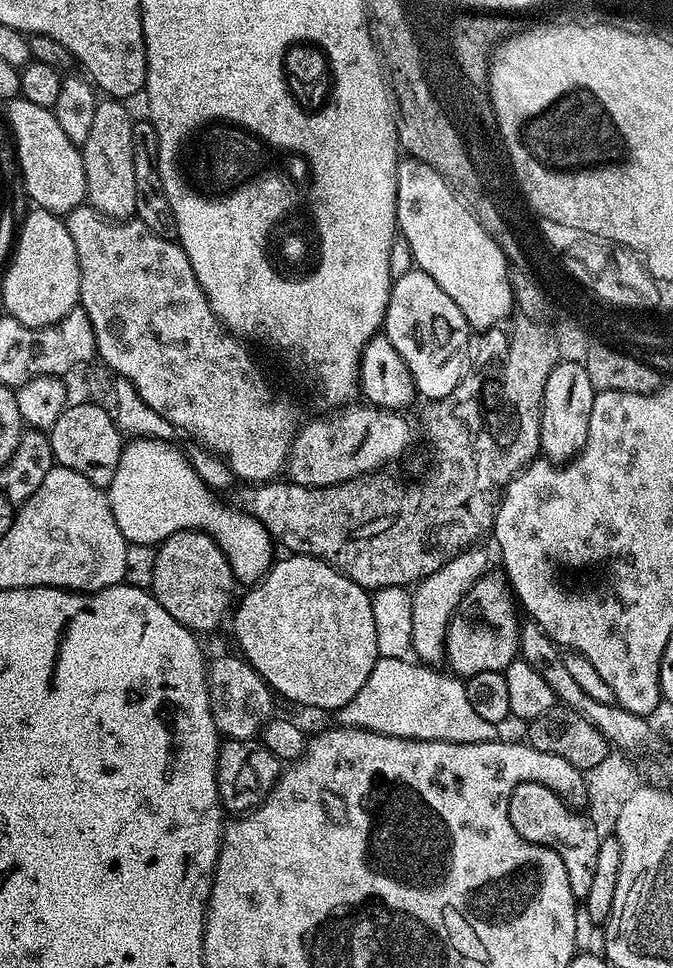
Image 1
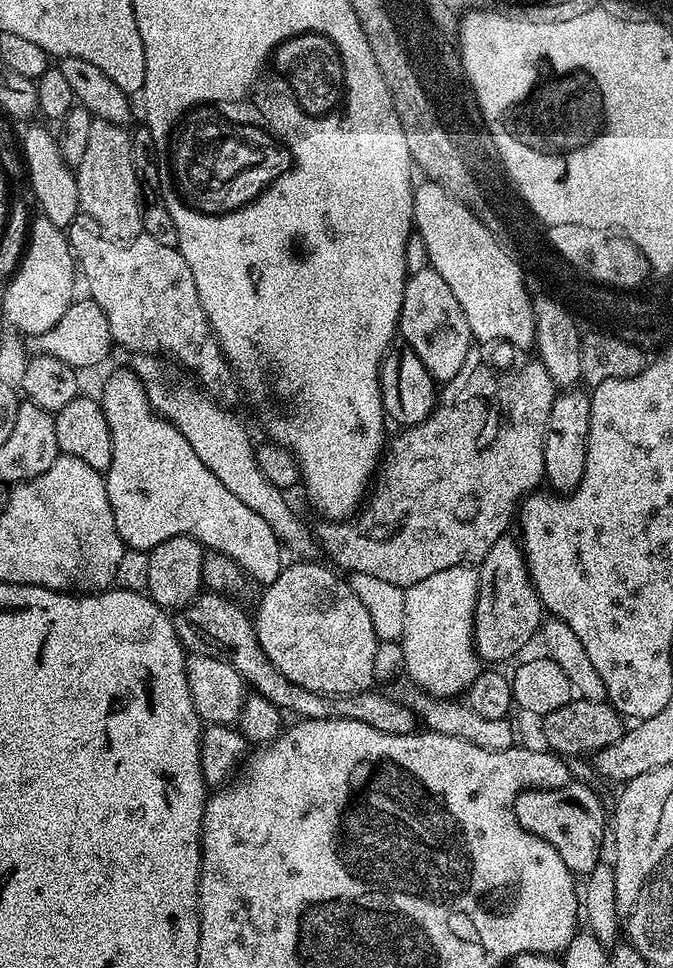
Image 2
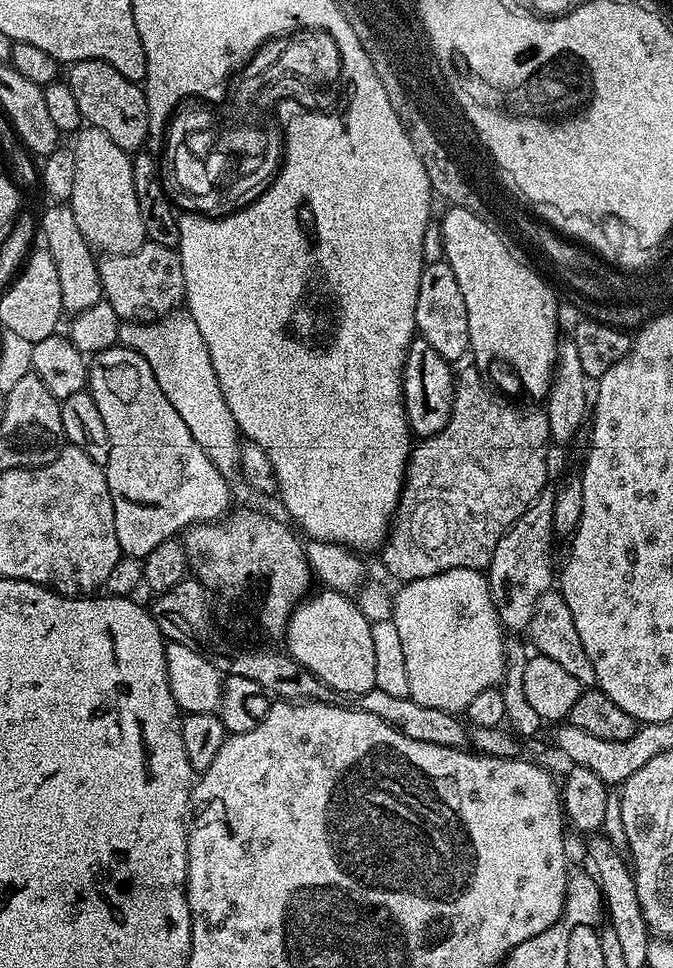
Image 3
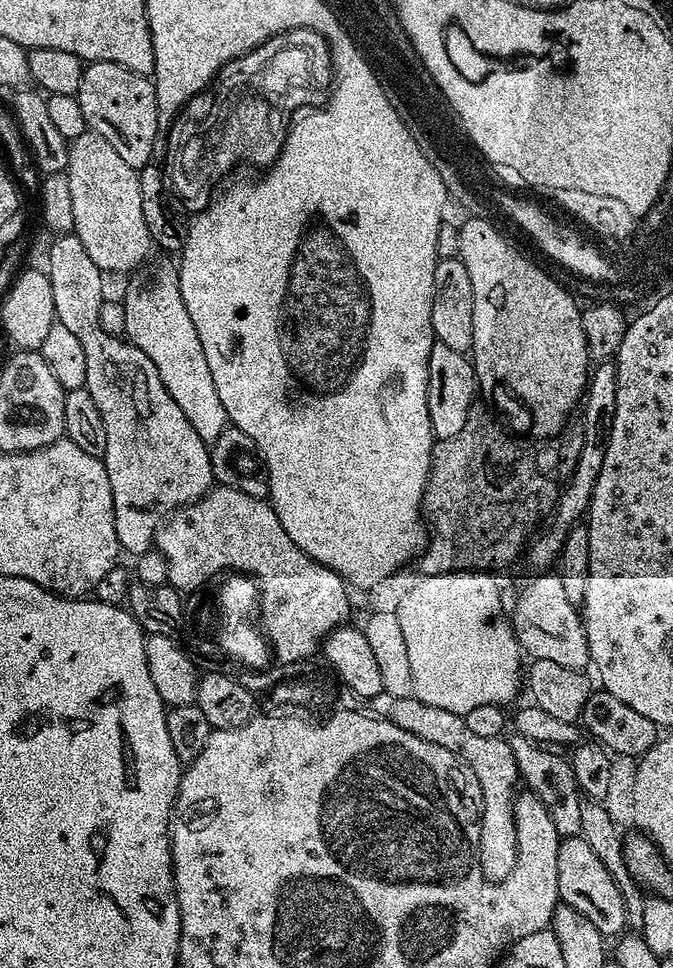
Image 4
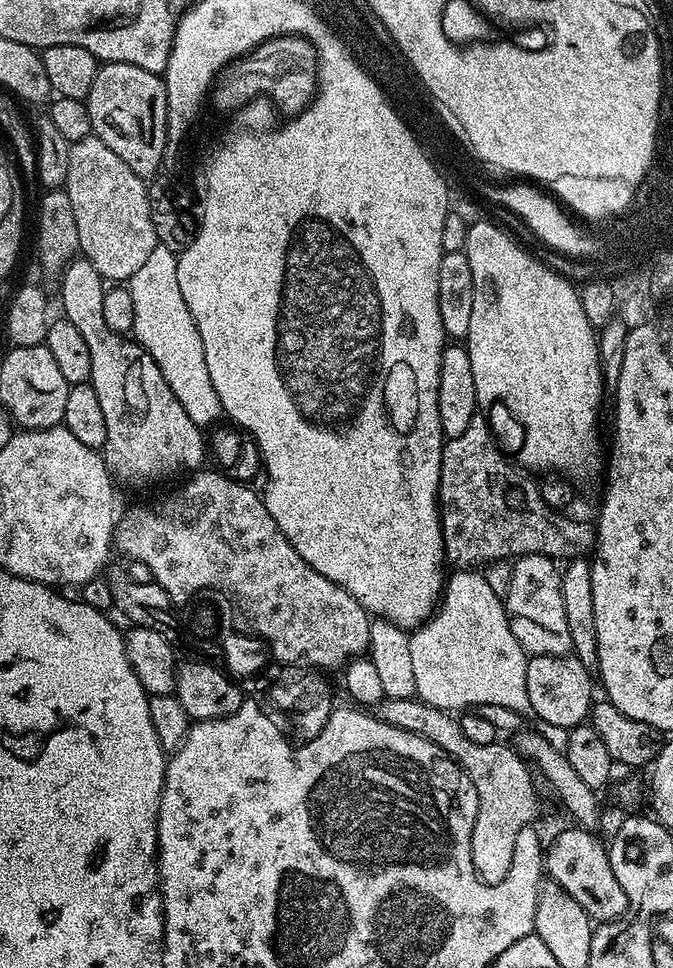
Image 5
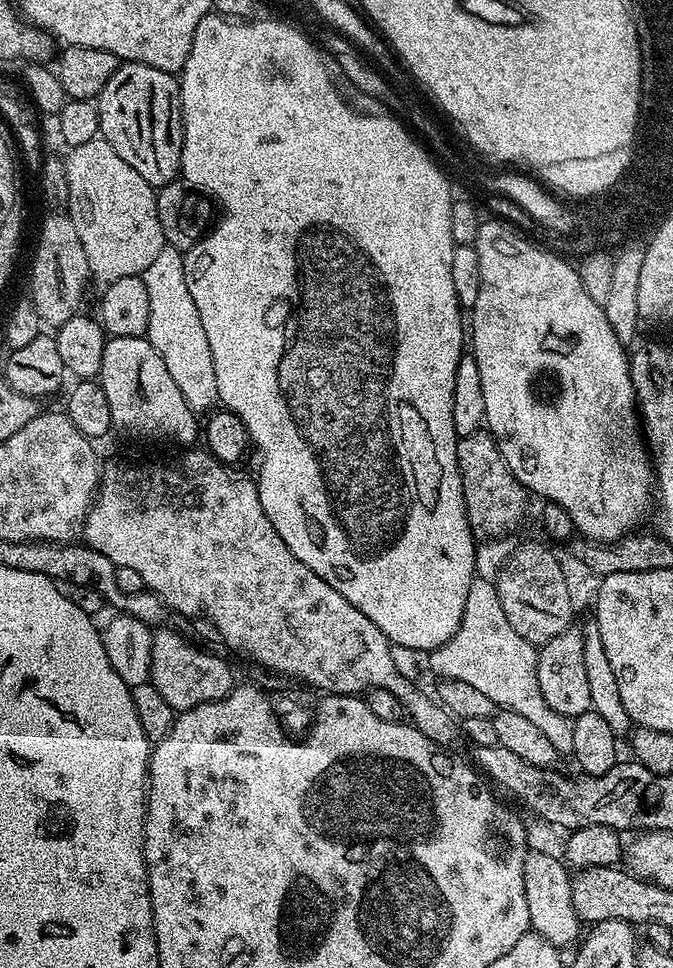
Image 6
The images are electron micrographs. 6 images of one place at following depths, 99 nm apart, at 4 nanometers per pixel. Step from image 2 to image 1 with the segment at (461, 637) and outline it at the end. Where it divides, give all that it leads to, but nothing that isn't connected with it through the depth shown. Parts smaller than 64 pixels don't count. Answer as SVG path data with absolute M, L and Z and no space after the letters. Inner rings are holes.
M473 546L464 549L446 566L434 570L426 579L419 581L412 592L413 638L411 651L417 661L436 666L445 659L444 638L448 634L448 624L454 619L456 607L465 603L474 582L489 571L488 552L484 546Z

